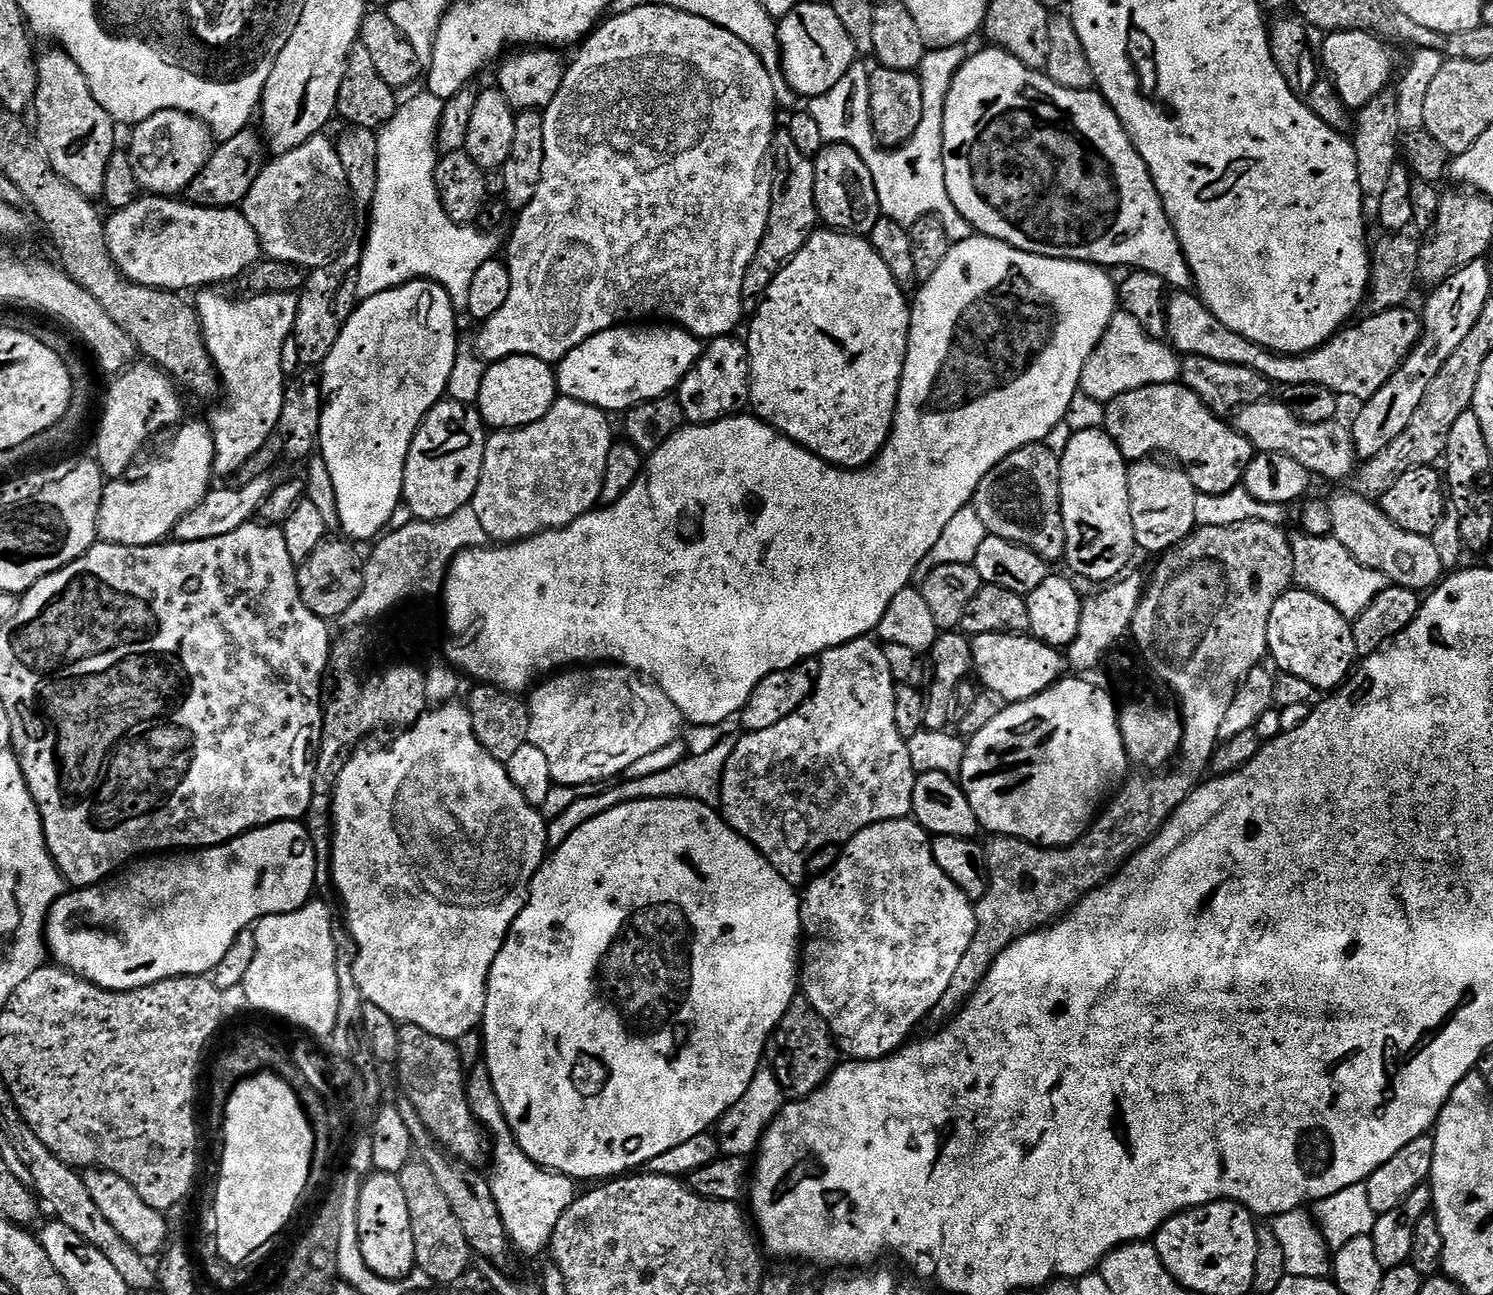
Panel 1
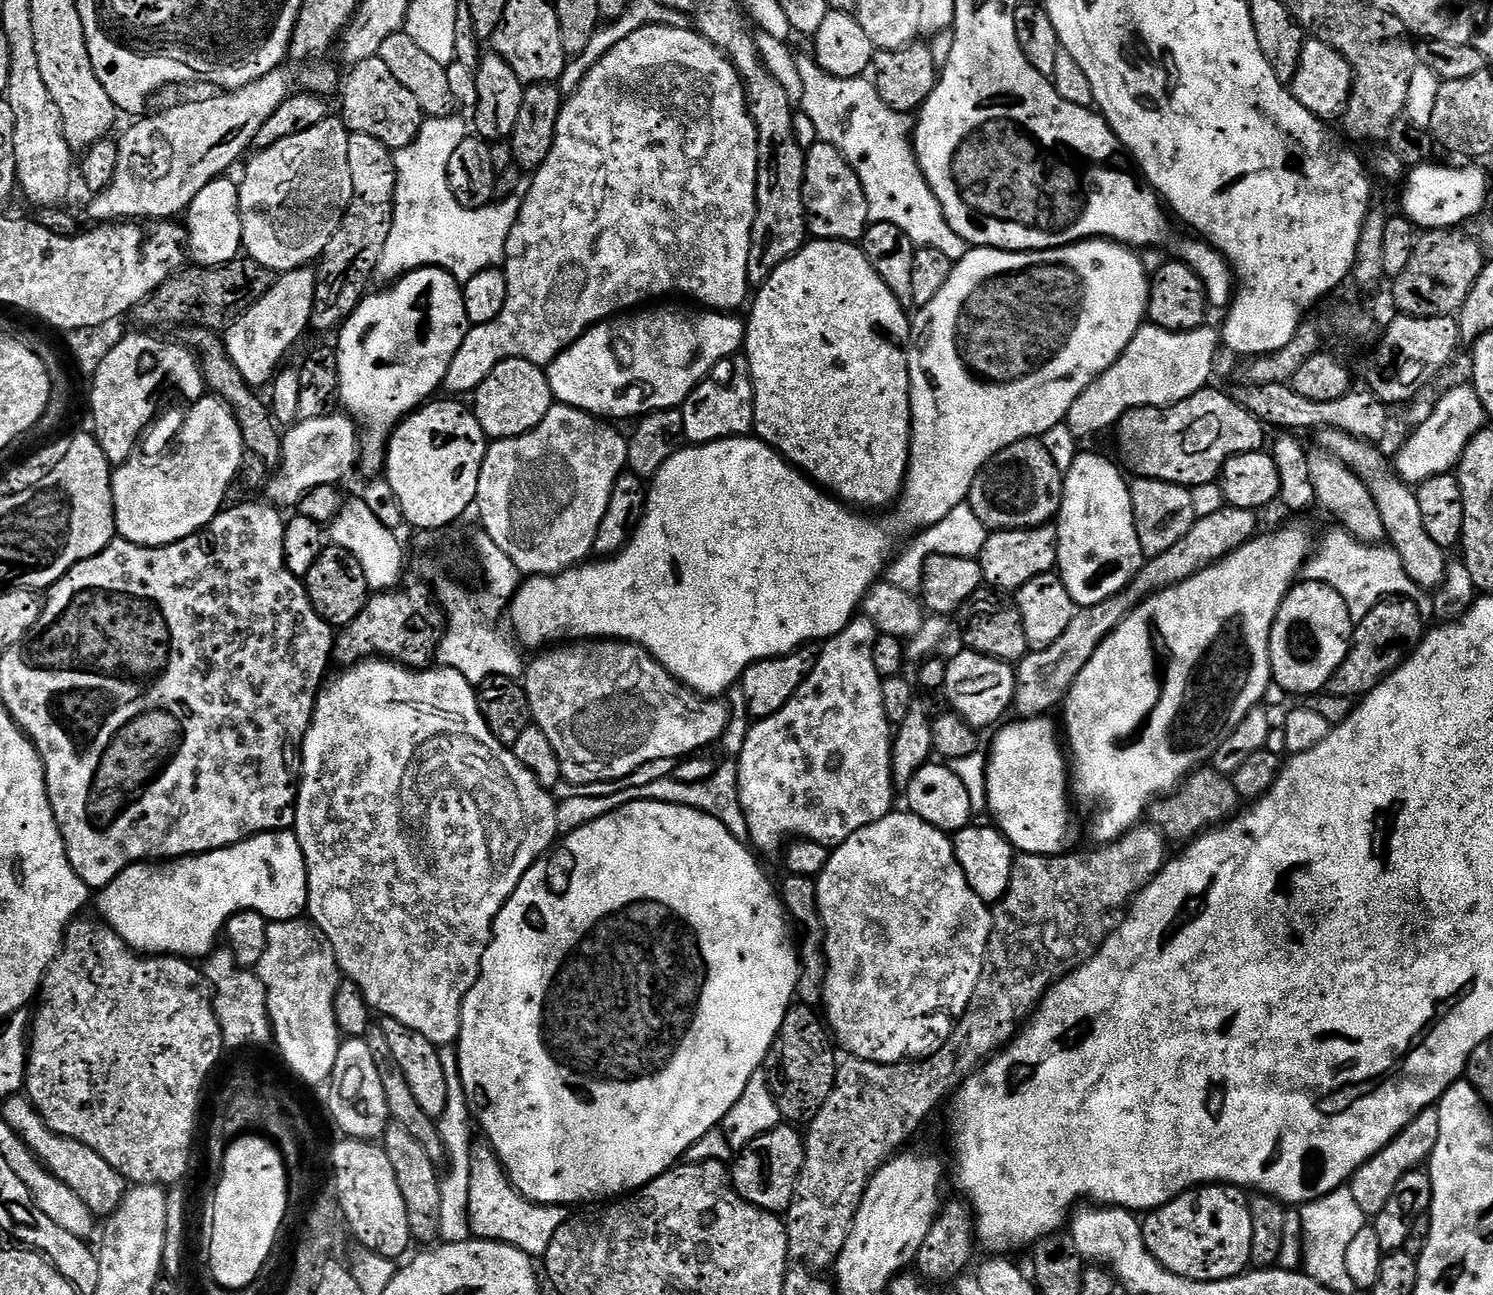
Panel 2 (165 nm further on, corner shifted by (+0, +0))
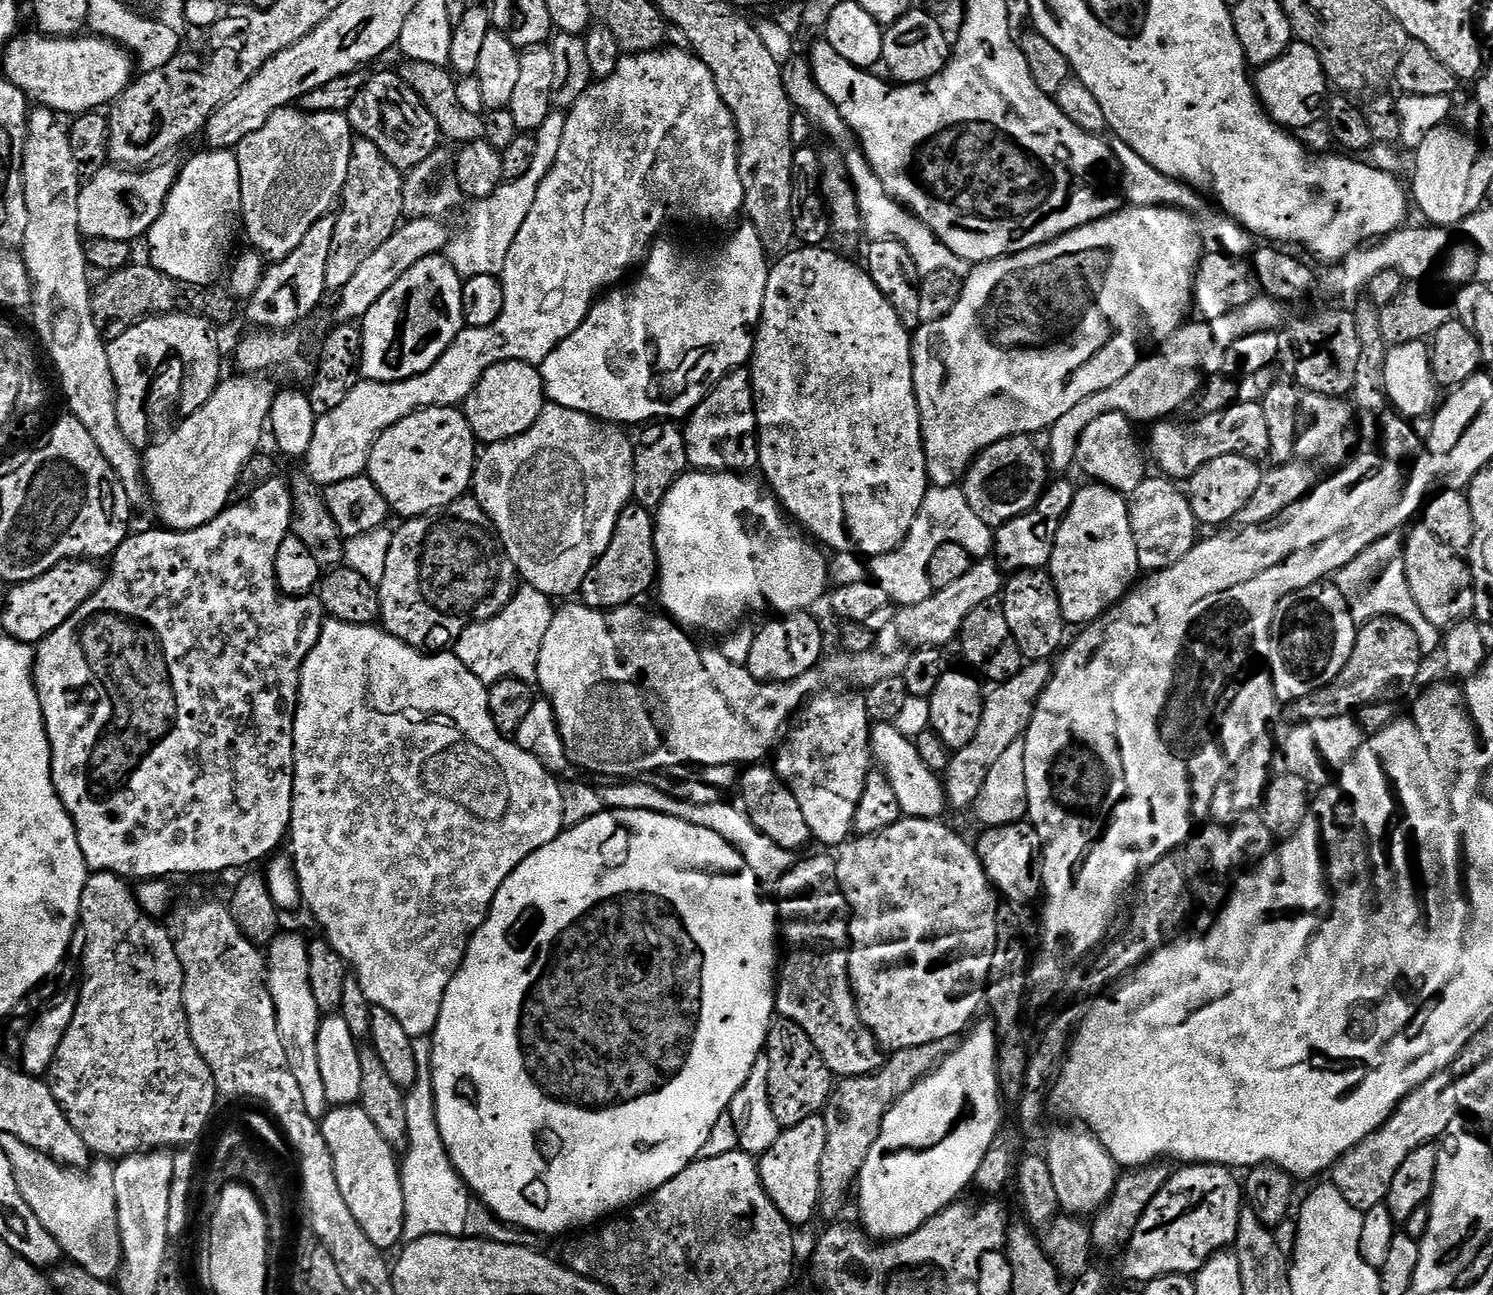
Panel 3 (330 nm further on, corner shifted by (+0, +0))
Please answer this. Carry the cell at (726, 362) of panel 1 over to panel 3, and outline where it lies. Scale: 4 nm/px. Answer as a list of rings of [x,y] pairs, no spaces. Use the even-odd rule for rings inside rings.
[[[747,367],[733,368],[706,394],[706,398],[682,424],[688,463],[701,472],[747,473],[760,463],[760,445],[756,427],[756,396],[752,393],[752,373]]]

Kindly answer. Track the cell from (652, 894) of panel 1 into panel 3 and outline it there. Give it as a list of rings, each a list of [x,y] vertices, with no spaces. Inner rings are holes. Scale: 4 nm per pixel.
[[[613,808],[611,812],[603,812],[581,824],[573,824],[560,833],[554,842],[534,850],[526,862],[522,862],[502,882],[498,894],[494,894],[494,902],[490,906],[483,926],[472,936],[464,955],[462,966],[454,974],[450,986],[446,986],[446,994],[442,998],[442,1014],[438,1014],[436,1029],[432,1031],[432,1085],[434,1086],[434,1102],[436,1103],[436,1121],[442,1134],[442,1142],[446,1146],[446,1154],[450,1154],[450,1162],[458,1170],[469,1193],[479,1203],[487,1206],[502,1222],[526,1232],[534,1232],[541,1238],[560,1236],[563,1232],[575,1233],[587,1229],[621,1210],[627,1210],[640,1203],[641,1200],[657,1192],[670,1178],[682,1174],[686,1166],[699,1157],[706,1138],[710,1138],[710,1130],[714,1130],[714,1122],[726,1115],[734,1094],[742,1090],[746,1078],[750,1078],[750,1070],[754,1070],[754,1062],[765,1051],[768,1043],[768,1030],[772,1026],[776,1011],[776,982],[778,979],[778,959],[776,960],[776,944],[778,948],[778,908],[771,899],[763,896],[759,878],[750,870],[750,866],[738,854],[726,838],[714,834],[714,830],[706,830],[706,826],[694,826],[685,820],[679,820],[666,814],[647,812],[646,810],[626,810]]]

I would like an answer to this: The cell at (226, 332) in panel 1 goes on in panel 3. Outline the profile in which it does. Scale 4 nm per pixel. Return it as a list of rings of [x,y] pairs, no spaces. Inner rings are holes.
[[[329,214],[314,222],[306,238],[284,260],[277,260],[265,271],[258,290],[247,301],[248,316],[260,330],[288,330],[304,320],[326,297],[326,258],[334,243],[335,215]]]

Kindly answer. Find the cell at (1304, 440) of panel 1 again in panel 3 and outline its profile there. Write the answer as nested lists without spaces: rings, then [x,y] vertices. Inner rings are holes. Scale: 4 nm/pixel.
[[[1423,522],[1411,528],[1407,529],[1408,536],[1403,537],[1406,582],[1410,582],[1410,594],[1414,594],[1414,602],[1418,602],[1418,610],[1422,610],[1426,622],[1434,622],[1436,628],[1447,630],[1458,621],[1469,619],[1476,611],[1471,567],[1461,553],[1450,550],[1446,542],[1438,542]]]

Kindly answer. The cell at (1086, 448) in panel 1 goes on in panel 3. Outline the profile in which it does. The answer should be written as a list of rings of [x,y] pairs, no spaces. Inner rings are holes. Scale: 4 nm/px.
[[[1088,482],[1085,485],[1085,488],[1077,487],[1074,502],[1058,530],[1050,565],[1050,575],[1068,626],[1087,626],[1104,615],[1128,595],[1142,572],[1138,546],[1134,546],[1134,534],[1130,530],[1125,493],[1115,492],[1105,484]]]

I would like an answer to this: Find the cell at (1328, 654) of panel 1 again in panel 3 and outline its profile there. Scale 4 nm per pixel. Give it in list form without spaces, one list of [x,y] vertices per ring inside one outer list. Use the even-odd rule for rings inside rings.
[[[1335,583],[1311,584],[1278,602],[1270,634],[1270,666],[1277,701],[1301,700],[1326,686],[1346,666],[1358,625]]]

